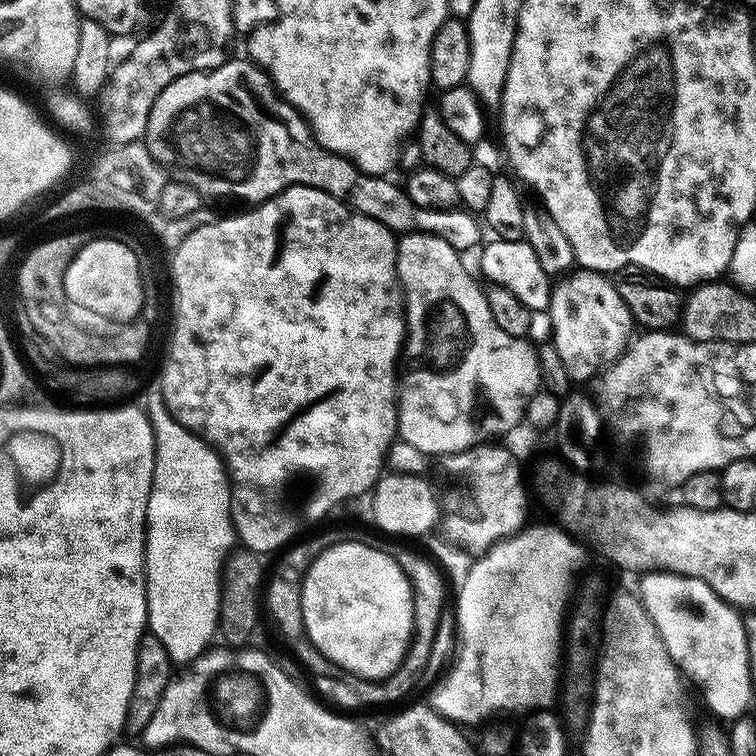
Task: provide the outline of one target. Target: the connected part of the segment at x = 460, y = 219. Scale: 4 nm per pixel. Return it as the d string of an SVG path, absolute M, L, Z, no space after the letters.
M228 58L217 68L209 68L207 72L191 72L170 82L170 86L158 94L150 110L146 143L148 153L161 168L170 173L175 183L188 184L202 198L245 200L245 205L255 206L277 196L285 188L310 186L344 201L352 211L382 222L382 226L394 234L424 232L442 237L459 252L466 252L472 247L475 249L481 243L481 225L473 213L462 208L432 211L420 207L401 185L399 188L391 184L391 179L366 174L345 156L326 150L316 141L304 117L276 91L268 75L247 58Z

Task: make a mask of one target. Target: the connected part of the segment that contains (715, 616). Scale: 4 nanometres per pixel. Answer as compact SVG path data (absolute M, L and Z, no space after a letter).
M645 572L639 580L640 601L676 667L700 687L709 708L725 722L745 715L752 704L754 677L750 674L748 635L744 633L741 613L698 578Z

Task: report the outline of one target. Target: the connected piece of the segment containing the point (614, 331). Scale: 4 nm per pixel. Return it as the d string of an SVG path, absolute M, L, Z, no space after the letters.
M581 268L576 272L576 286L566 280L553 287L548 318L554 336L552 343L567 366L567 374L574 382L580 382L615 363L631 341L634 321L615 283L607 275Z

